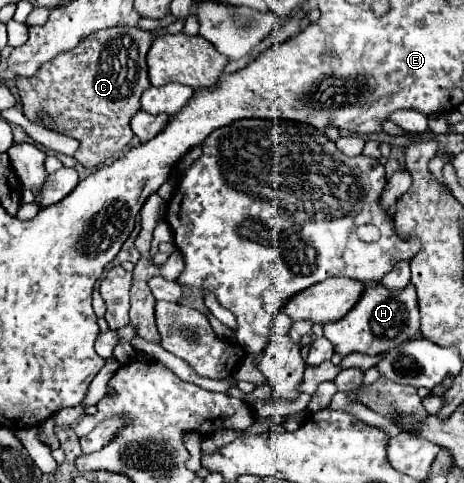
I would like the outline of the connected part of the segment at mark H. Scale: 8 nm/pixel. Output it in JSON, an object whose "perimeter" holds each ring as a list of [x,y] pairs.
{"perimeter":[[[372,283],[370,287],[366,287],[358,305],[342,321],[324,325],[326,339],[332,343],[334,351],[340,353],[342,357],[350,353],[380,355],[384,351],[394,349],[396,345],[400,345],[418,331],[420,331],[420,317],[412,285],[408,285],[402,293],[390,293],[380,283]]]}

